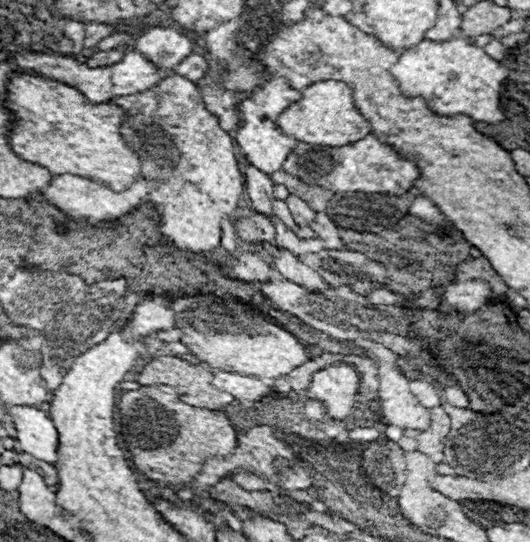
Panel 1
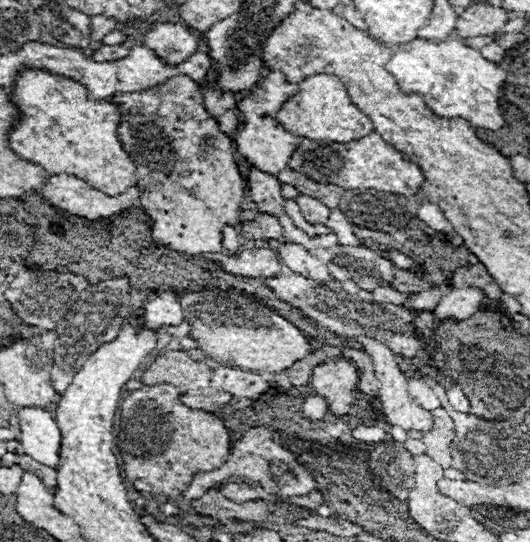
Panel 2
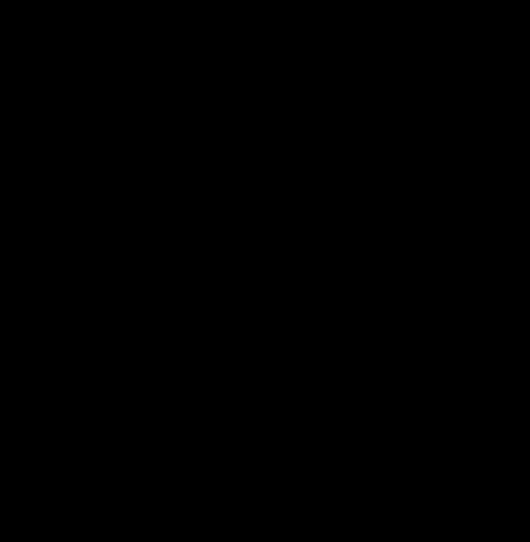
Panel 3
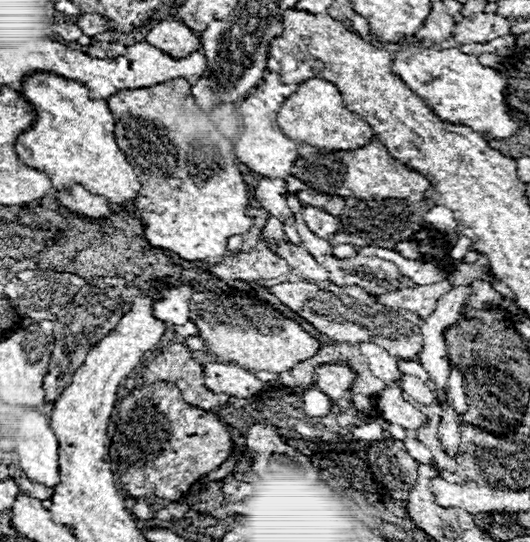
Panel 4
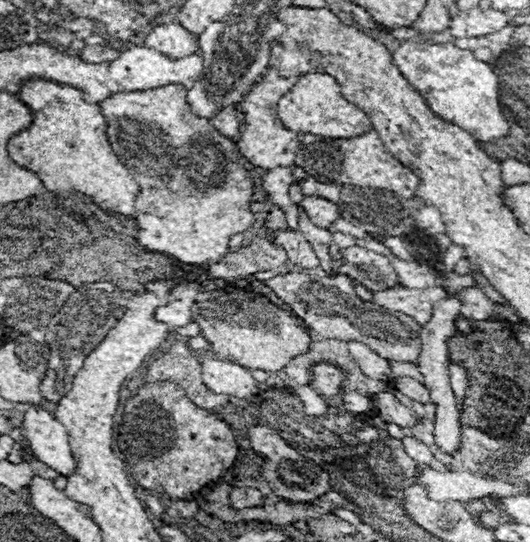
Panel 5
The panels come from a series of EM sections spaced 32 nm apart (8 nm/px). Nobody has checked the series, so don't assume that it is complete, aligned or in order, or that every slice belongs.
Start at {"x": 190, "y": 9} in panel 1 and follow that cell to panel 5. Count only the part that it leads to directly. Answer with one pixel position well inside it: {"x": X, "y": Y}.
{"x": 199, "y": 12}

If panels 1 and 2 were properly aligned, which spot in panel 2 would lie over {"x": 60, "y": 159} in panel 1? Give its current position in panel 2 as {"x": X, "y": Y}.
{"x": 56, "y": 156}

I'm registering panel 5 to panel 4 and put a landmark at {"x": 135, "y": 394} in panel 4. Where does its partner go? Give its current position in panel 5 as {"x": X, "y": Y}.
{"x": 139, "y": 393}

